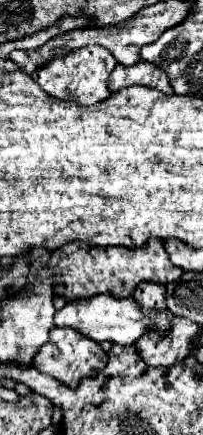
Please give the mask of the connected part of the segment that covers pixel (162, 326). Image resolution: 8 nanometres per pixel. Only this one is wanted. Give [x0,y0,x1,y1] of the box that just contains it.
[54,294,174,346]

